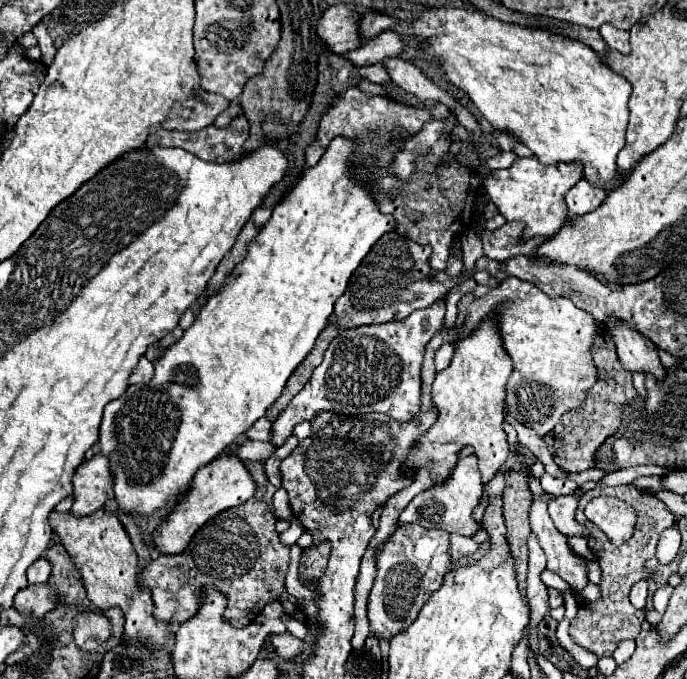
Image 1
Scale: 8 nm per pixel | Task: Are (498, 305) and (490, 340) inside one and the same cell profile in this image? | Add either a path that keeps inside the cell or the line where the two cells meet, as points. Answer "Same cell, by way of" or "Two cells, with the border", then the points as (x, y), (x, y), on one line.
Two cells, with the border (472, 332), (478, 330), (483, 320), (497, 319), (496, 327), (499, 329), (503, 348), (505, 348), (506, 352)

